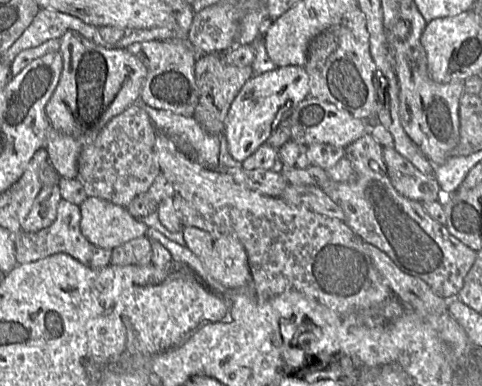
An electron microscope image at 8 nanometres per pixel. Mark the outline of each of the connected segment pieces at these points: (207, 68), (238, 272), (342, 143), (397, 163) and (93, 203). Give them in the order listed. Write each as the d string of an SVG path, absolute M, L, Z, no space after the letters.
M208 53L197 58L194 74L199 90L199 101L193 117L207 133L223 135L225 119L233 100L244 84L254 76L252 67L231 66L224 62L221 53Z
M193 226L184 227L182 232L185 246L199 258L205 270L215 281L228 289L242 288L251 283L247 253L236 238Z
M307 97L299 102L291 111L288 119L291 131L290 141L305 146L327 143L345 148L361 136L368 134L371 125L371 122L354 118L334 104L314 97Z
M393 147L383 148L382 157L387 175L400 195L420 203L440 200L440 187L435 176L420 172Z
M88 196L79 207L81 232L94 246L113 249L148 230L127 208L101 198Z

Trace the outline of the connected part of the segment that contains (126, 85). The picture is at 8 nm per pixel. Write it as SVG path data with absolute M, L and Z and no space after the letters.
M73 30L60 38L59 51L63 69L46 105L46 115L52 128L86 145L98 137L110 120L139 101L147 68L126 49L97 44Z

